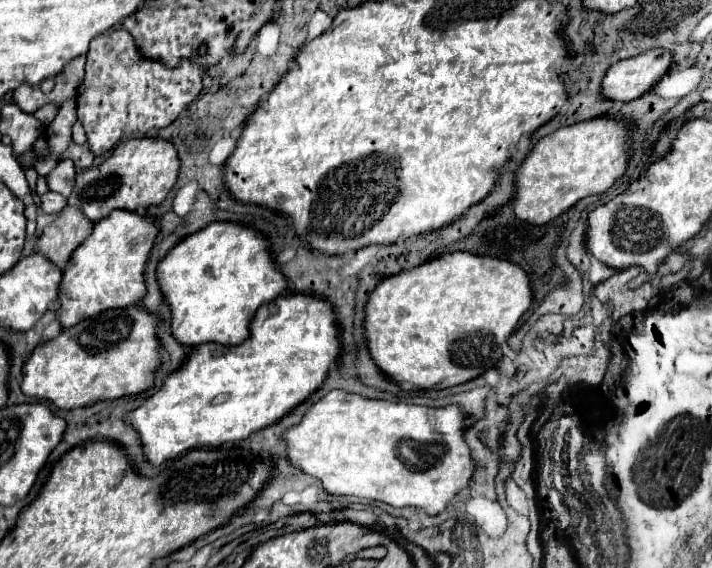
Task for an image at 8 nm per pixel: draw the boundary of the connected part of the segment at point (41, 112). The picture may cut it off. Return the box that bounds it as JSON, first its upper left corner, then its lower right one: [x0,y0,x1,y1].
[33,105,58,125]

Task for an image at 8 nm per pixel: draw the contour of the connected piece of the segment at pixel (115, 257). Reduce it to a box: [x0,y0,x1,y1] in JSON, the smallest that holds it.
[60,211,160,327]

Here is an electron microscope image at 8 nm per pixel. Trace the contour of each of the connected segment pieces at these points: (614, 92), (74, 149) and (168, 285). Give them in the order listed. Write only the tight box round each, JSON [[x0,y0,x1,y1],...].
[[604,49,672,101],[62,143,94,169],[158,221,288,347]]

